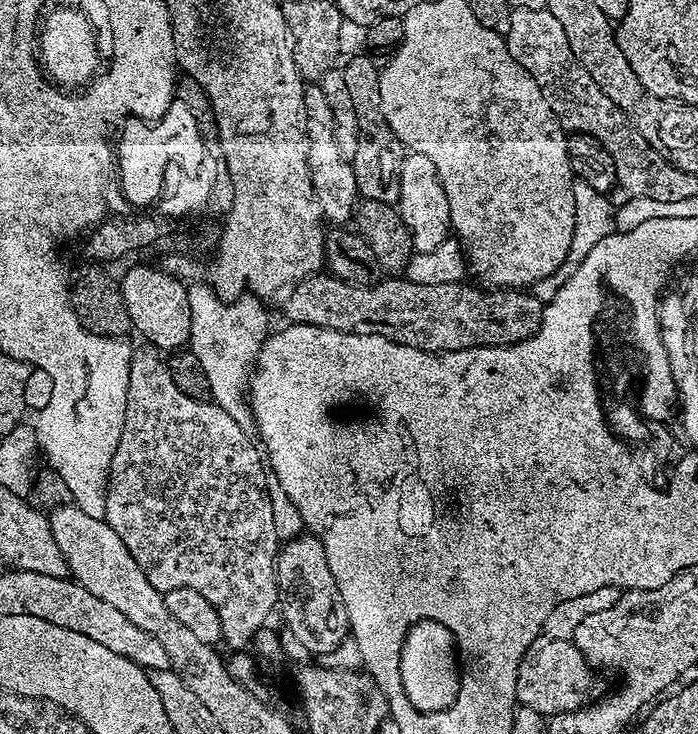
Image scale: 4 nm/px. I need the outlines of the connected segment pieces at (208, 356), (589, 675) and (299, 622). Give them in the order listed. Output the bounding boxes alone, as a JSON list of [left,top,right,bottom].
[[188,282,270,426],[516,639,605,718],[276,534,349,656]]

